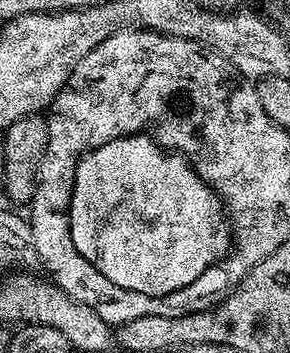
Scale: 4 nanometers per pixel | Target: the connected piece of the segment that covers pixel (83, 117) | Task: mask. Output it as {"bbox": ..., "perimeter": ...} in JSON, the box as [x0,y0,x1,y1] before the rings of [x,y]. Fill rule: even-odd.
{"bbox":[27,27,269,301],"perimeter":[[[127,27],[96,45],[73,68],[67,83],[49,106],[47,120],[47,151],[37,168],[37,186],[27,209],[31,246],[37,252],[42,267],[49,272],[48,280],[76,301],[95,299],[95,293],[105,293],[107,279],[105,275],[95,271],[95,267],[87,263],[87,259],[83,259],[79,251],[75,251],[69,230],[69,200],[75,167],[90,149],[97,149],[115,137],[142,132],[146,128],[144,125],[157,121],[155,140],[158,145],[188,157],[189,161],[197,161],[197,149],[201,149],[201,172],[198,175],[204,180],[207,177],[217,177],[217,173],[213,173],[213,165],[209,165],[209,161],[217,161],[213,153],[225,153],[225,149],[241,149],[241,153],[245,153],[245,149],[265,149],[265,133],[269,122],[267,111],[263,111],[263,106],[259,103],[254,82],[242,77],[226,57],[206,49],[198,41],[168,37],[151,29],[132,27]]]}

